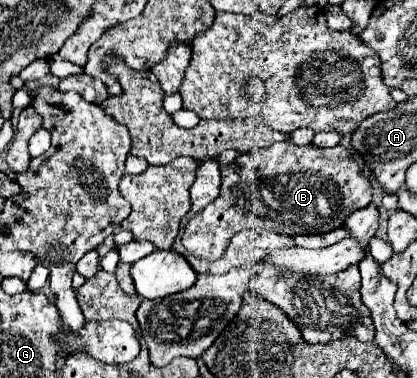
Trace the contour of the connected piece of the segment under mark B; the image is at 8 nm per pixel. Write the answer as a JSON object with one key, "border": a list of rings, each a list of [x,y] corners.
{"border":[[[274,143],[272,147],[254,149],[252,153],[238,155],[232,163],[220,165],[222,171],[222,191],[218,199],[207,205],[186,225],[182,236],[182,244],[188,253],[200,259],[218,259],[228,239],[242,229],[270,229],[272,233],[282,235],[312,235],[312,233],[328,233],[332,229],[342,227],[348,213],[362,209],[372,199],[372,187],[368,179],[364,179],[360,165],[352,159],[352,151],[342,145],[322,149],[314,145],[296,147],[292,143]]]}

